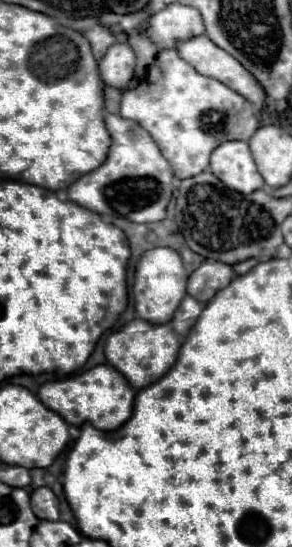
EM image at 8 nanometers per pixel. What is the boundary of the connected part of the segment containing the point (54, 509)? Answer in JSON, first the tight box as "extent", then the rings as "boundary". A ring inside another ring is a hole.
{"extent":[31,487,59,519],"boundary":[[[39,487],[31,491],[31,509],[39,519],[59,519],[59,501],[49,487]]]}

